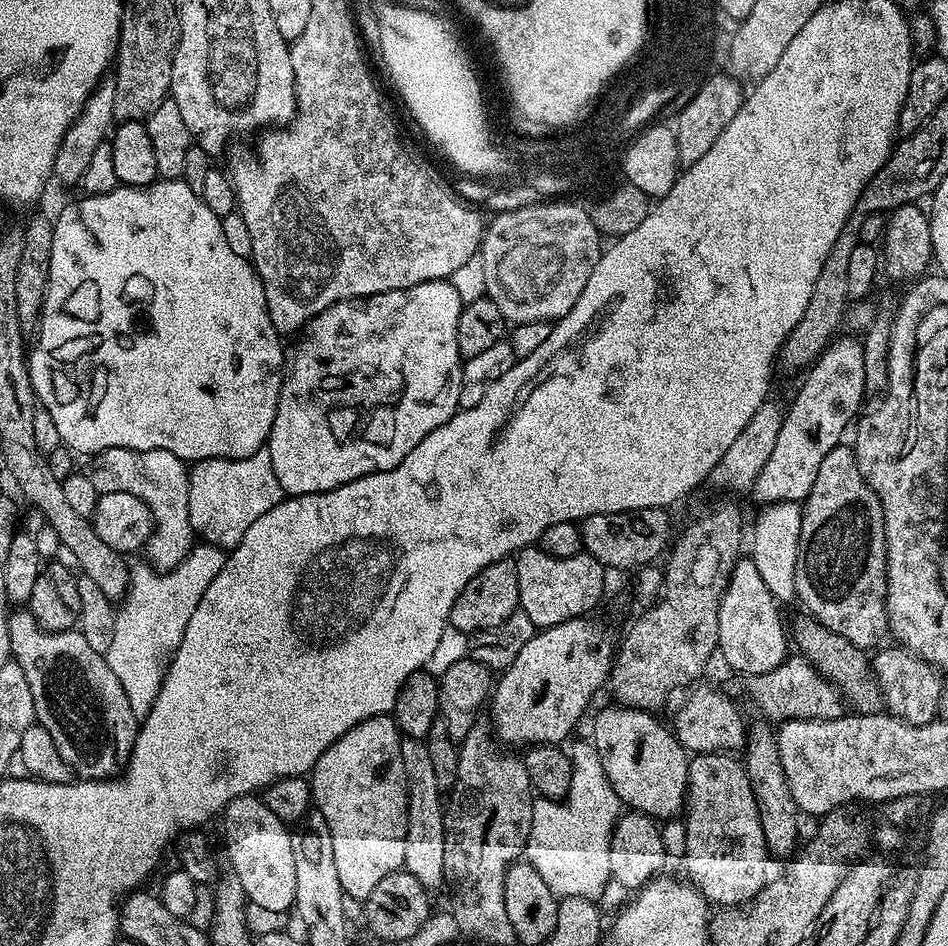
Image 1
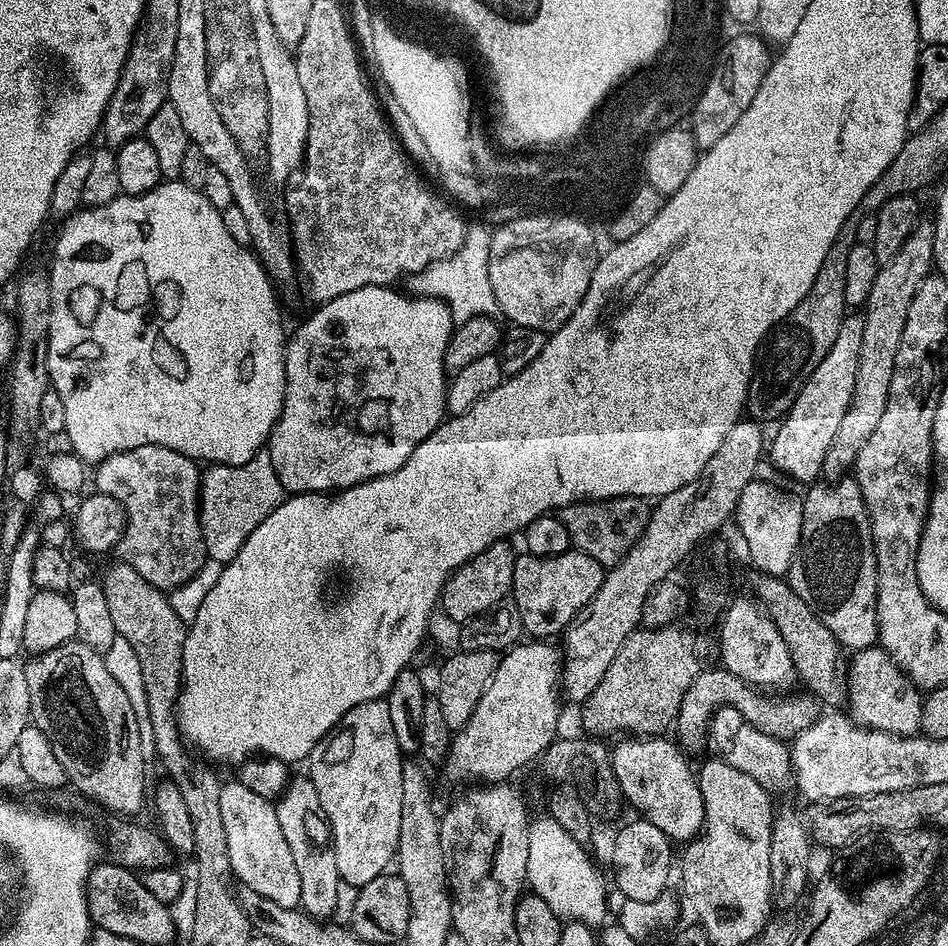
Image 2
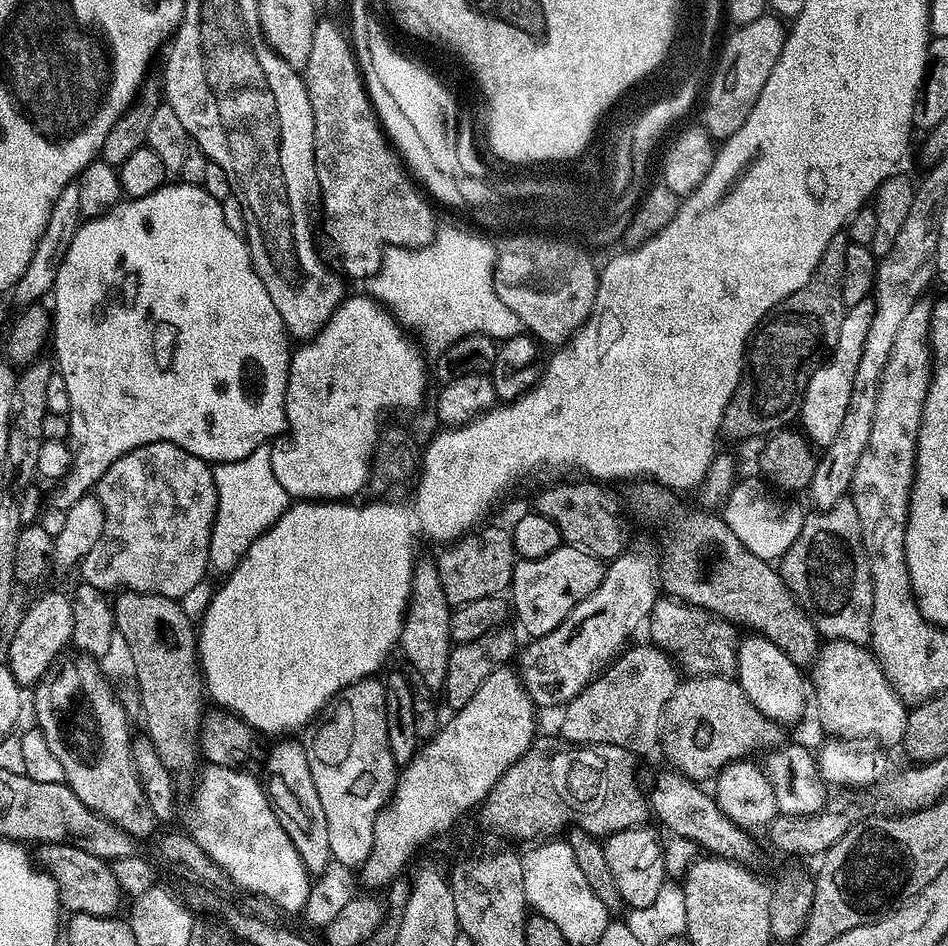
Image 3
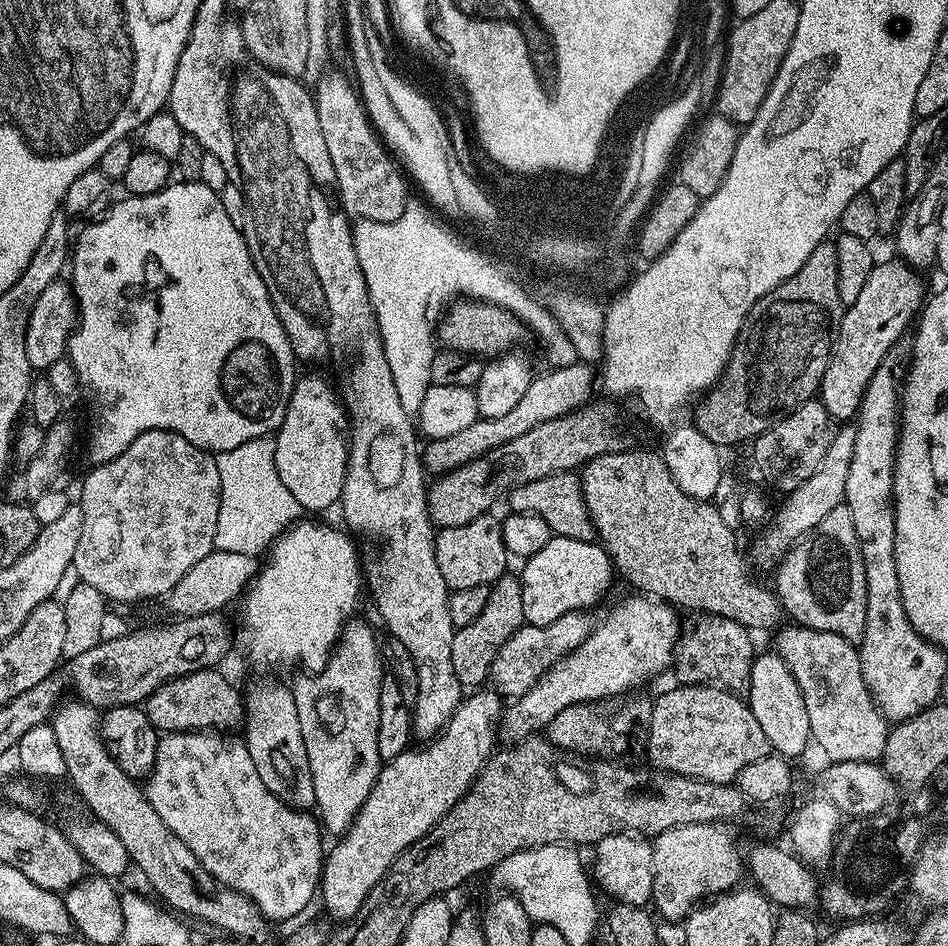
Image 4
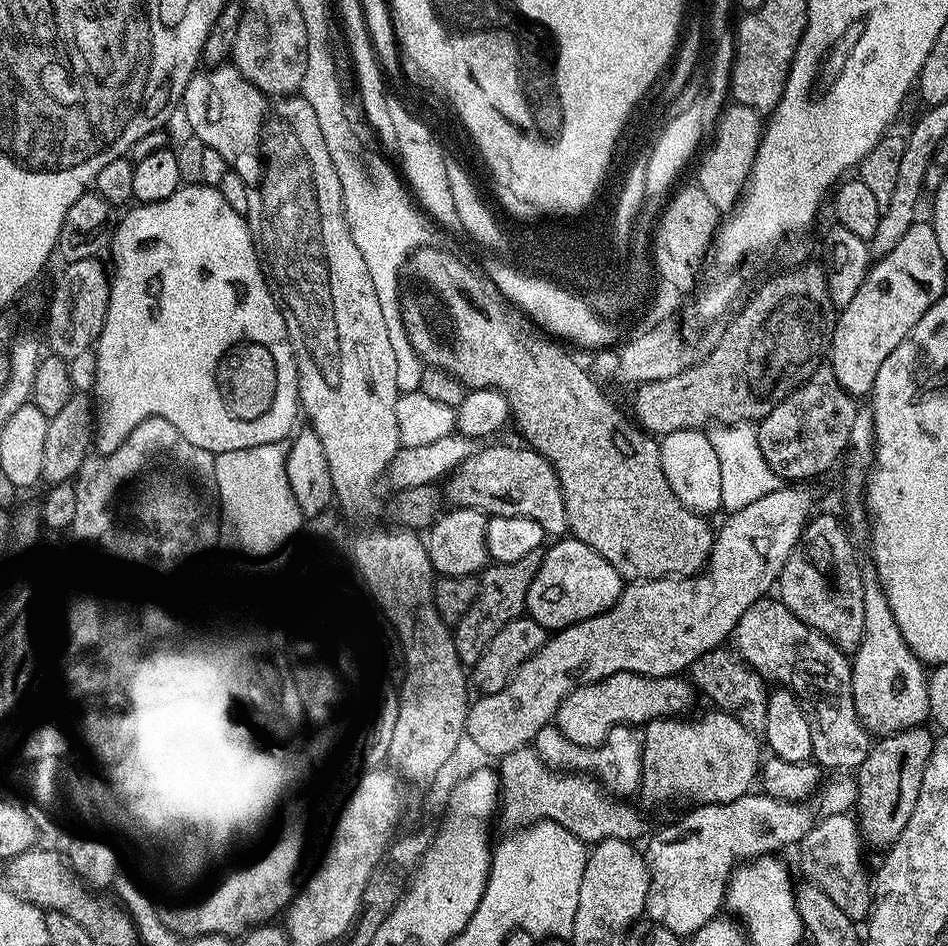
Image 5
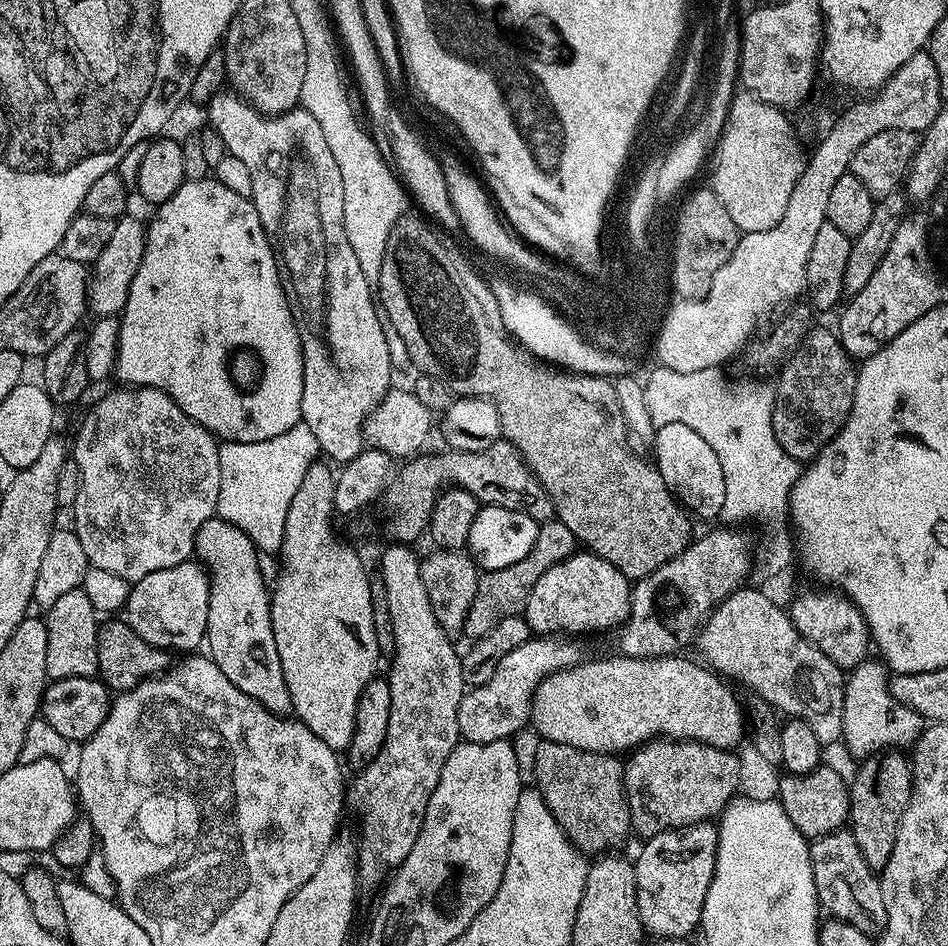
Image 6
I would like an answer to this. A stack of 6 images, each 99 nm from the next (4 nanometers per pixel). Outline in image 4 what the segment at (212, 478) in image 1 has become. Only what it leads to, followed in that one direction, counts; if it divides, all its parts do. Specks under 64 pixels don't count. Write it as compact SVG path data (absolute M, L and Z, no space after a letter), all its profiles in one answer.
M260 436L245 444L234 446L234 450L226 450L216 456L218 478L220 479L220 505L218 506L218 530L214 530L215 549L231 553L246 554L259 557L259 552L267 553L272 545L301 519L302 509L298 498L282 486L282 478L278 478L278 470L274 462L275 439Z

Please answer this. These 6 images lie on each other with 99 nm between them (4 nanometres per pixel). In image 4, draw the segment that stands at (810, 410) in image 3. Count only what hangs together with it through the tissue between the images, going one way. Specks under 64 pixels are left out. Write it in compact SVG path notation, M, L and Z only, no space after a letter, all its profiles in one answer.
M893 258L885 264L873 263L870 278L866 278L866 286L858 293L858 299L847 305L840 329L836 332L836 343L832 346L832 357L828 360L828 369L820 383L818 399L826 406L833 421L848 422L859 413L860 403L866 394L866 386L870 386L870 378L874 378L874 370L882 366L886 354L894 345L905 339L904 331L913 327L914 321L920 315L920 309L926 299L924 284L920 281L921 273L917 269L909 268L903 260Z

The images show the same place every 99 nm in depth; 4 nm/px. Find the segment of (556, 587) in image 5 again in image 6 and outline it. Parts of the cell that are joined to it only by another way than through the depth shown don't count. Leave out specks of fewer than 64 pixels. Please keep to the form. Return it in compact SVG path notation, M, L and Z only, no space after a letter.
M577 550L562 562L550 566L538 582L534 582L534 590L530 590L530 598L523 610L523 617L528 627L536 634L580 634L576 632L604 632L607 628L619 629L628 619L632 609L632 584L627 576L621 574L610 562L595 556L587 550Z

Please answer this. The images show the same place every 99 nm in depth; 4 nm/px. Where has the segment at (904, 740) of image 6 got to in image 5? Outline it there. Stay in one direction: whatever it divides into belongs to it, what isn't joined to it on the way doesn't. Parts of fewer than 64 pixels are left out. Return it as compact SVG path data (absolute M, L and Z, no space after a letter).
M861 567L864 633L858 650L851 657L854 710L873 737L893 736L895 732L921 727L929 719L928 677L923 660L912 653L894 622L894 610L886 602L876 569Z

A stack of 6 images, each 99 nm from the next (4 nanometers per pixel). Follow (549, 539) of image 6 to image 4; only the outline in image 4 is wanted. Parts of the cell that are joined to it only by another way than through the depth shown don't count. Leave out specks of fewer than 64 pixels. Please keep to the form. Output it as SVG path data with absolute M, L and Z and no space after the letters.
M505 574L490 587L490 598L482 614L474 618L470 626L462 626L452 633L450 642L450 662L454 662L454 674L458 677L461 689L476 690L483 680L492 674L492 663L498 658L498 650L506 646L510 634L526 623L522 614L522 586L515 575Z

